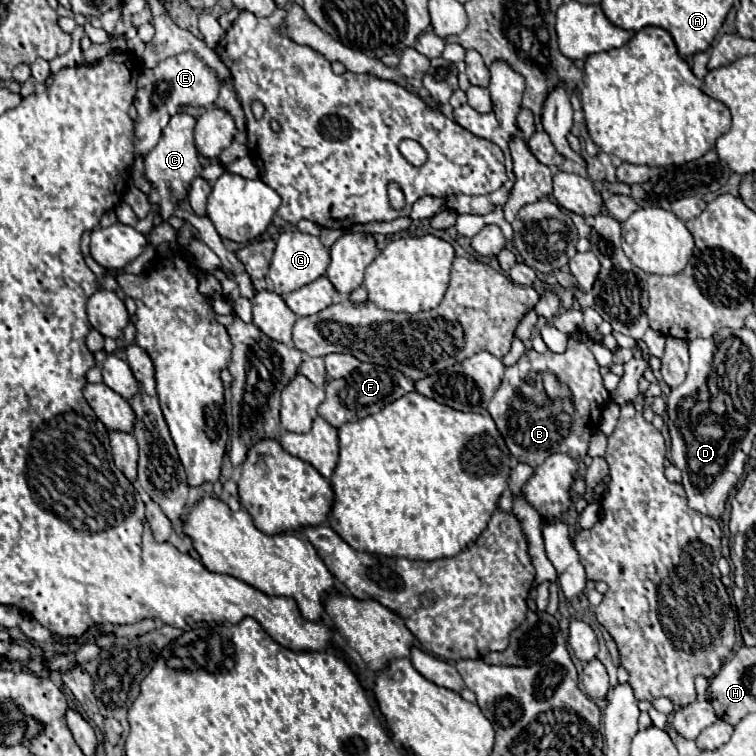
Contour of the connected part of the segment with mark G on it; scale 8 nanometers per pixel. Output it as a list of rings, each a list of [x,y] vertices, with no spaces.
[[[286,231],[286,233],[280,233],[280,237],[276,241],[274,257],[268,267],[268,279],[272,281],[272,287],[278,295],[286,295],[290,291],[296,291],[296,289],[312,283],[320,275],[324,275],[328,265],[330,265],[330,249],[324,247],[318,237],[300,233],[300,231]]]

